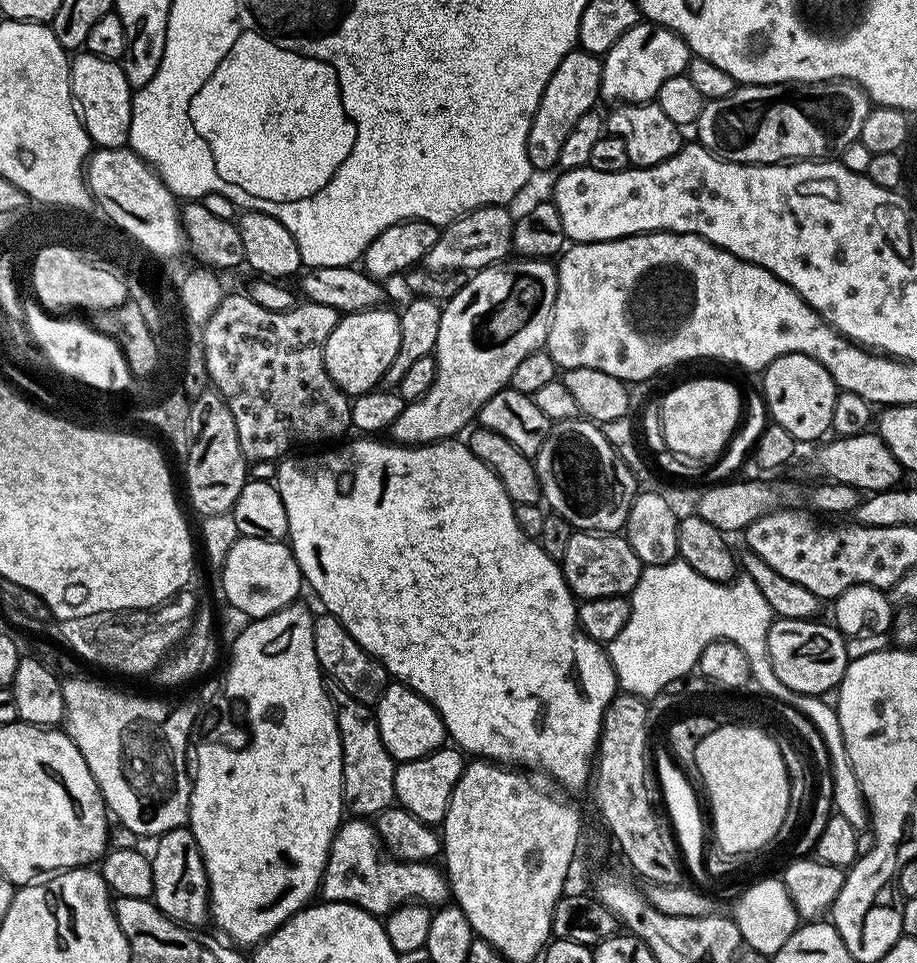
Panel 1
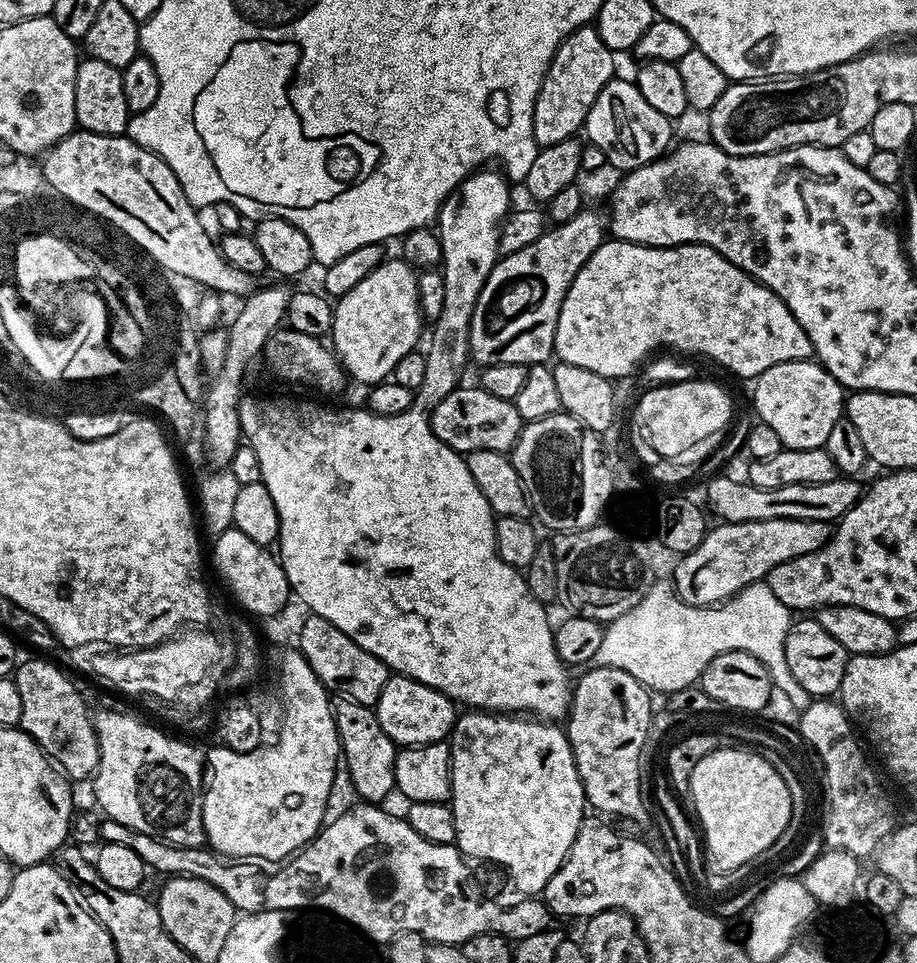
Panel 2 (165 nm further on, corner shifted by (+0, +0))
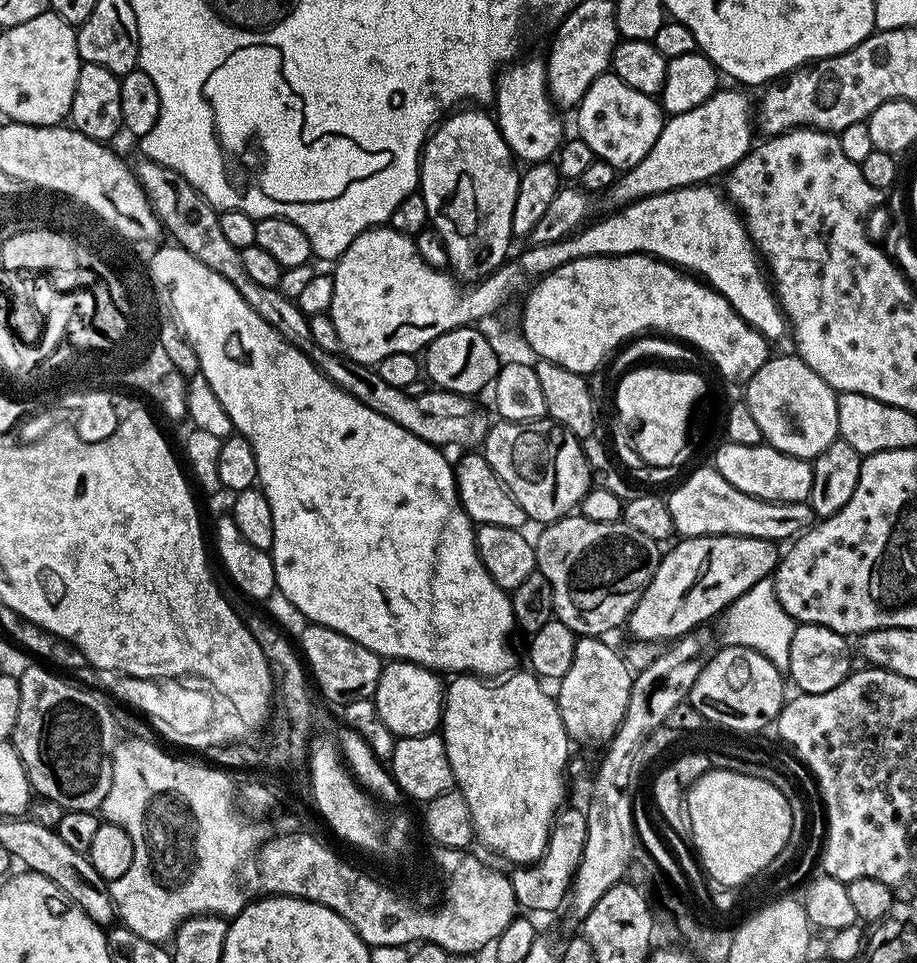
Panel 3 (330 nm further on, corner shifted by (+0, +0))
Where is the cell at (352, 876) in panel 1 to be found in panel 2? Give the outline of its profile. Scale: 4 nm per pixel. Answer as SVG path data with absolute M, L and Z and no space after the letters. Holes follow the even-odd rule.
M367 802L353 803L342 818L324 825L315 838L305 844L277 872L272 872L261 882L256 877L255 863L229 862L219 852L207 846L199 848L179 848L176 844L165 844L157 836L142 834L133 828L122 826L122 822L104 818L100 823L100 839L106 844L117 844L134 850L138 858L149 869L164 872L168 876L189 876L202 882L210 882L226 898L230 898L237 913L287 912L295 913L295 908L321 908L338 919L350 922L370 939L387 944L401 933L421 933L428 941L437 944L458 944L475 941L486 935L501 935L519 942L531 935L551 929L554 916L538 898L522 898L518 904L504 908L490 898L482 898L482 886L475 874L470 872L463 853L455 845L432 843L400 817L385 811L381 805Z

